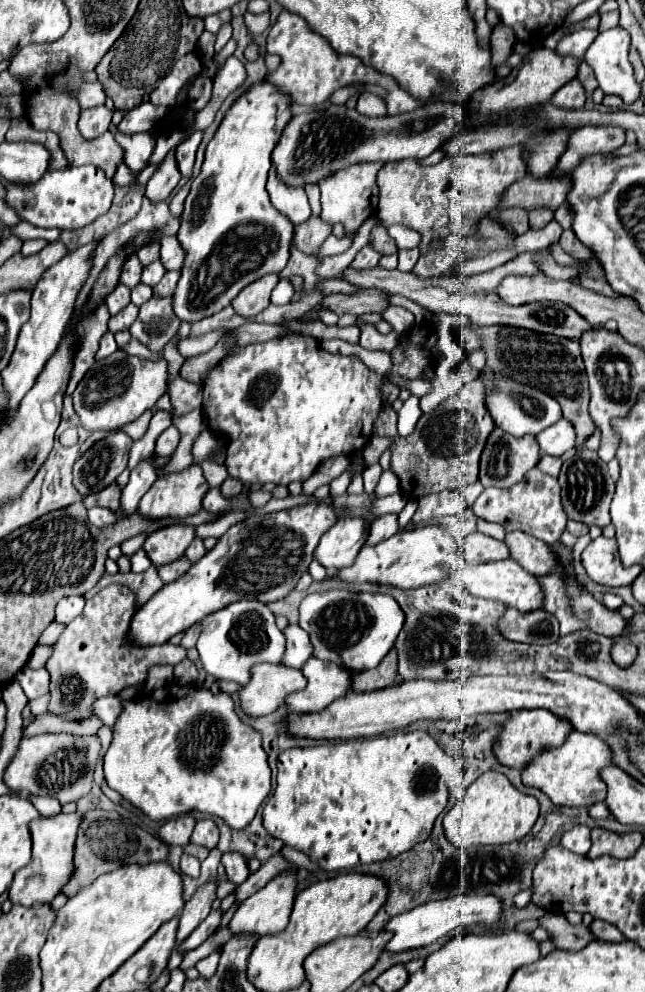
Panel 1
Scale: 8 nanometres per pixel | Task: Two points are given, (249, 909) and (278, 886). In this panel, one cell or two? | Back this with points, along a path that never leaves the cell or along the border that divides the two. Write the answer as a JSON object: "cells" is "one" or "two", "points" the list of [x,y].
{"cells":"one","points":[[267,903]]}

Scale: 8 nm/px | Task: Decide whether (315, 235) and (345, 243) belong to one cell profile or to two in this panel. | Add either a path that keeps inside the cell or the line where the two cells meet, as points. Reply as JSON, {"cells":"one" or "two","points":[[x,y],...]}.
{"cells":"two","points":[[314,256],[314,254],[318,252],[319,247],[321,247],[321,245],[327,240],[327,237],[329,237],[329,235],[332,234]]}

